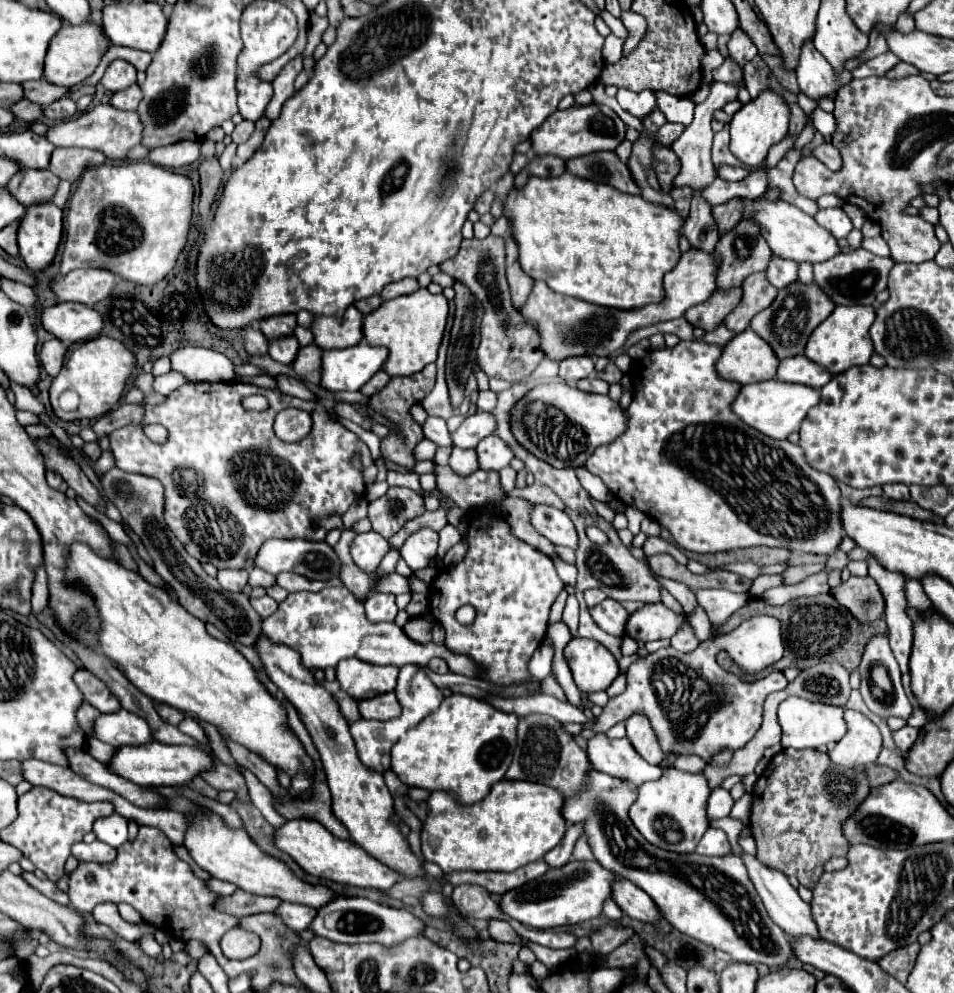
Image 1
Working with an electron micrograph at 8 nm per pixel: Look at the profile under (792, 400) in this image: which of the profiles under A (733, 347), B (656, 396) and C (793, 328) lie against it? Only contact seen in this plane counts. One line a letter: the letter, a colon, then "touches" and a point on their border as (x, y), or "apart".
A: touches (757, 382)
B: touches (749, 425)
C: apart

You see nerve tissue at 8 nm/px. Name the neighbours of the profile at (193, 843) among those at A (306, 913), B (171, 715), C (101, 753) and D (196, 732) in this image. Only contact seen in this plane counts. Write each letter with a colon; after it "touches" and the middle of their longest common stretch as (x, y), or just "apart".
A: touches (301, 904)
B: apart
C: apart
D: apart

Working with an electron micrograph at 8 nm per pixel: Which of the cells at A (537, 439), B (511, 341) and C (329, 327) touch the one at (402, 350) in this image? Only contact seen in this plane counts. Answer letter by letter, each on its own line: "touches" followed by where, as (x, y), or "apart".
A: apart
B: apart
C: touches (361, 328)

